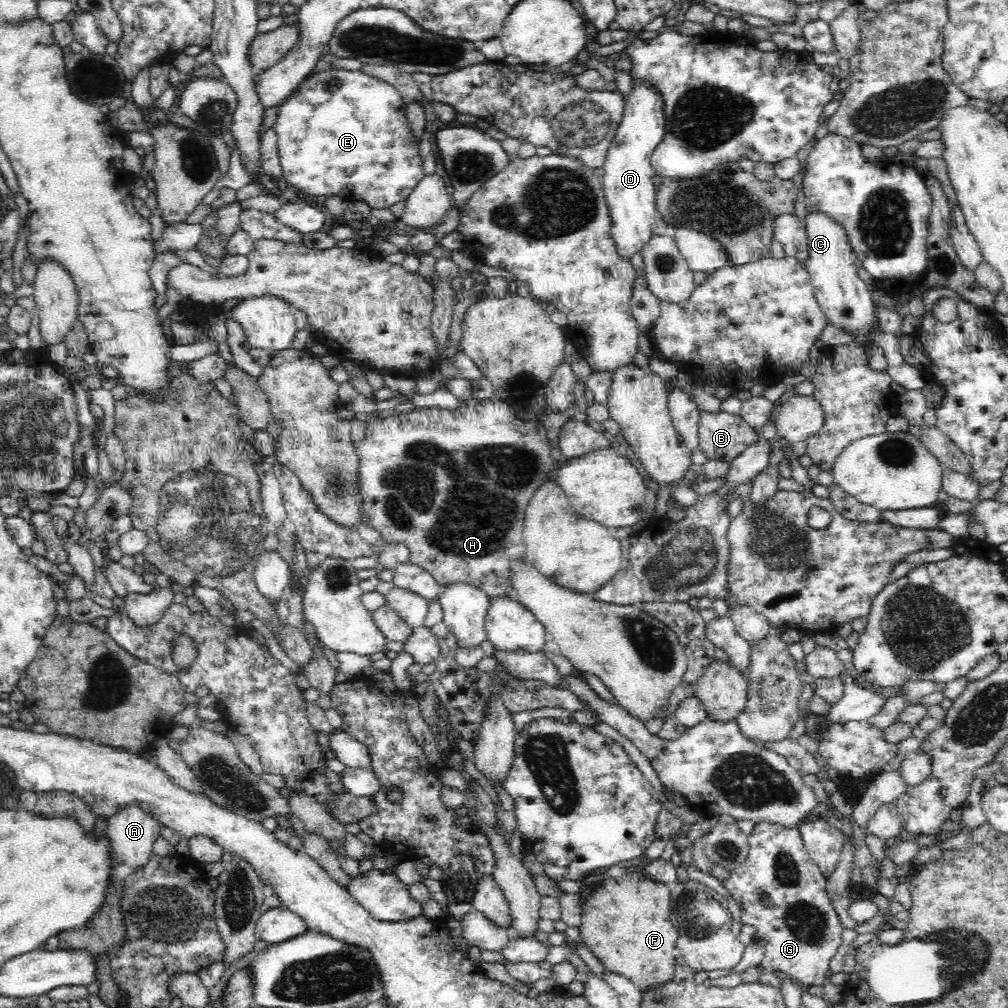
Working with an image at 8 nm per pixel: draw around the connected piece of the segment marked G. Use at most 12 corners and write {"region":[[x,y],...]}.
{"region":[[761,820],[722,882],[761,967],[822,985],[842,944],[798,827]]}

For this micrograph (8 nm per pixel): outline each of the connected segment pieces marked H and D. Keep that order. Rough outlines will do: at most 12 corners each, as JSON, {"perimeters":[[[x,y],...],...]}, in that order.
{"perimeters":[[[468,399],[370,419],[363,512],[441,591],[514,596],[549,425]],[[653,82],[634,84],[601,176],[617,252],[659,219],[650,158],[666,132]]]}

